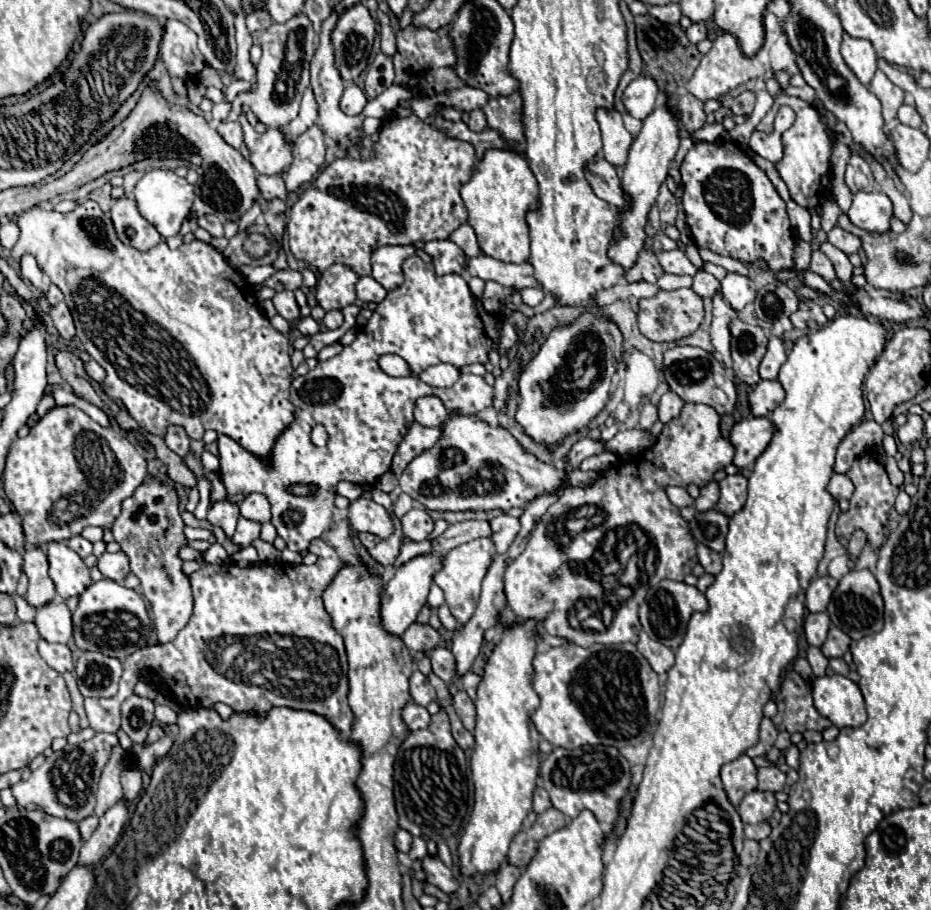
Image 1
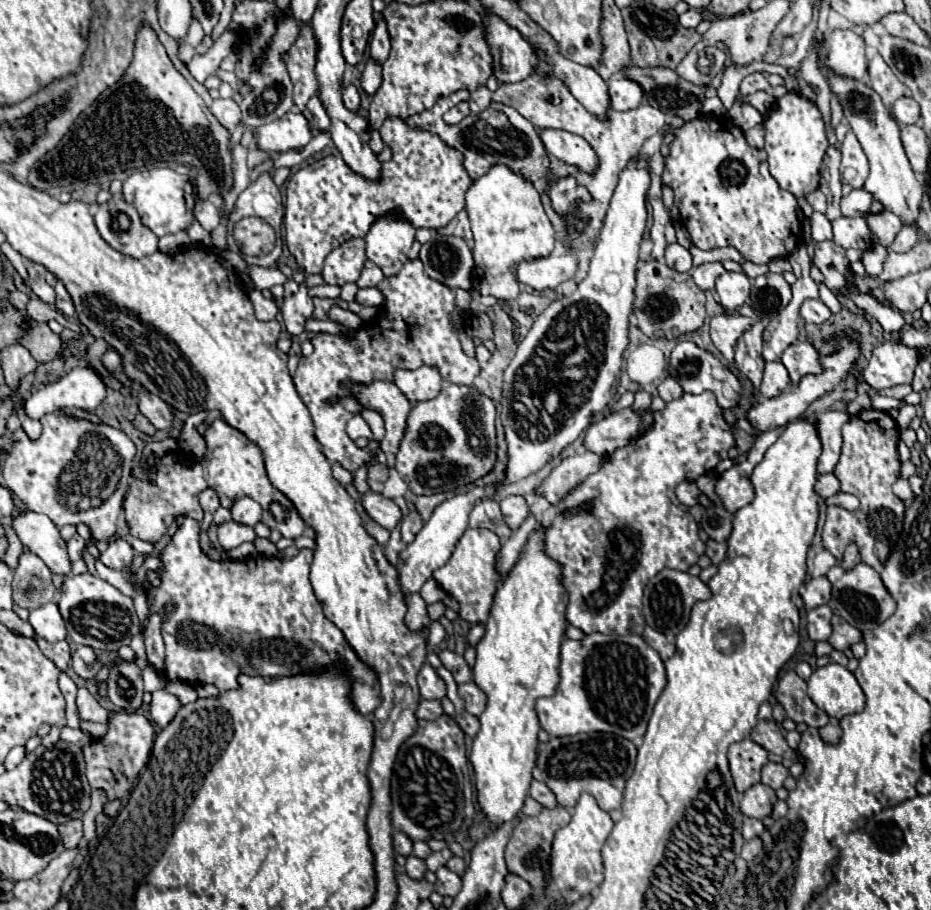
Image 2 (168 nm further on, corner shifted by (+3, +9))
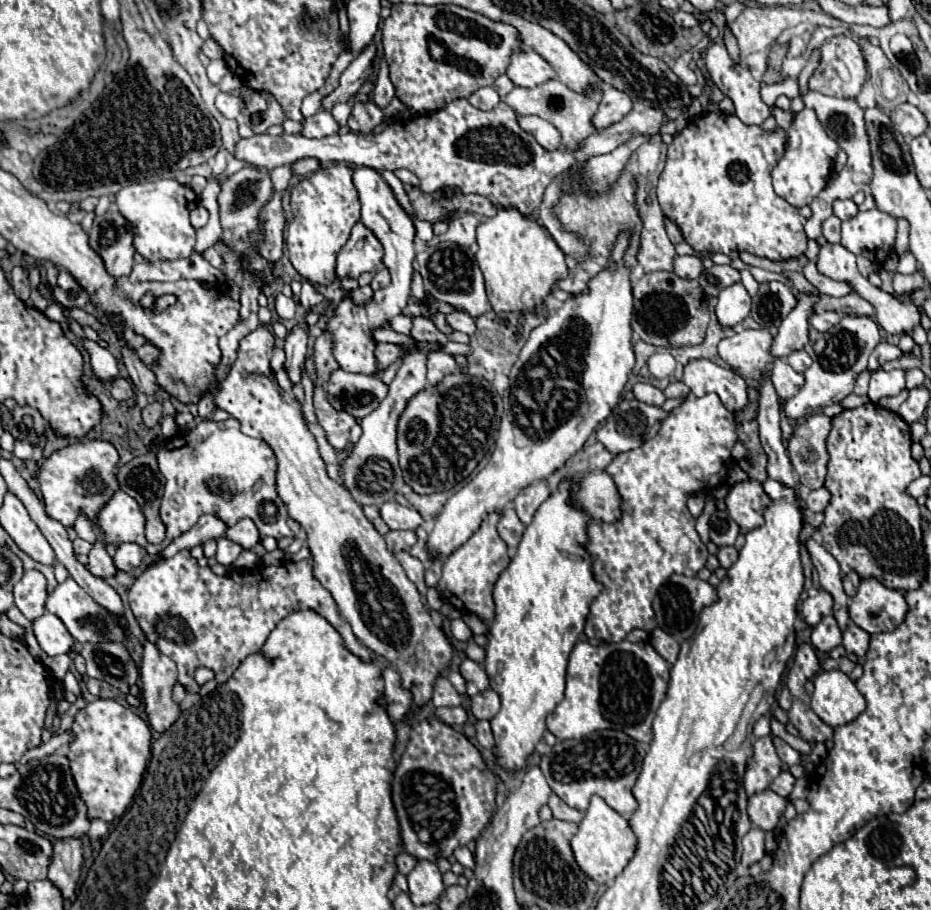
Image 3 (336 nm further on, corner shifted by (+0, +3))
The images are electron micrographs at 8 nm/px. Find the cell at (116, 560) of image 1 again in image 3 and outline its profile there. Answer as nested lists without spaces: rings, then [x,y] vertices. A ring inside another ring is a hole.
[[[121,543],[113,557],[113,563],[119,571],[135,571],[141,565],[141,561],[141,547],[135,543]]]

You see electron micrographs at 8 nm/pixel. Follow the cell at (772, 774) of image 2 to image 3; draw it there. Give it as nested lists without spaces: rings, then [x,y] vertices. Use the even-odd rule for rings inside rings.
[[[781,771],[781,773],[771,781],[769,789],[775,791],[777,795],[781,795],[781,797],[787,799],[789,793],[793,791],[793,783],[795,783],[795,777],[793,777],[789,771]]]

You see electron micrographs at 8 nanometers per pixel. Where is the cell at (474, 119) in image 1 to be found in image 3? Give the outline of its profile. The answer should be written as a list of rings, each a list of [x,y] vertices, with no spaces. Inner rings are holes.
[[[487,87],[487,89],[479,89],[479,93],[473,93],[469,97],[469,103],[481,111],[491,111],[493,107],[497,107],[499,103],[499,95],[493,87]]]

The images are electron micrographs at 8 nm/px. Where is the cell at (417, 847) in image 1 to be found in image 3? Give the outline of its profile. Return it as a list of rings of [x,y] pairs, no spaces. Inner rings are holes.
[[[466,846],[456,848],[453,853],[456,860],[465,868],[474,869],[475,859],[474,854]]]

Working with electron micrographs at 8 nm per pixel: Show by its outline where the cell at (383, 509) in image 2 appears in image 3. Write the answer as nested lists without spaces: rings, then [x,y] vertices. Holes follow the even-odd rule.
[[[389,501],[389,503],[383,503],[381,505],[381,517],[383,517],[383,521],[389,525],[389,529],[417,529],[421,523],[423,523],[423,519],[421,519],[421,515],[415,511],[415,509],[411,509],[411,507],[403,507],[403,505],[399,505],[399,503],[395,503],[395,501]]]

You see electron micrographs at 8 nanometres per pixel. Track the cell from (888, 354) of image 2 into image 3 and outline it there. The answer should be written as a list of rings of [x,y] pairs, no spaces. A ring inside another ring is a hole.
[[[903,369],[877,371],[871,377],[867,395],[871,397],[871,401],[879,401],[881,397],[897,395],[901,389],[905,389],[905,371]]]

